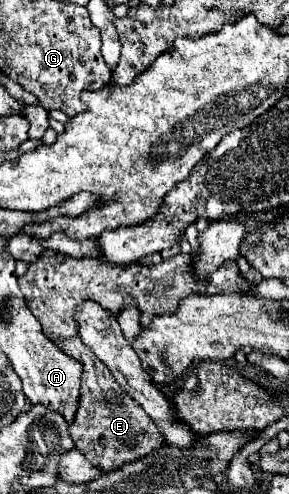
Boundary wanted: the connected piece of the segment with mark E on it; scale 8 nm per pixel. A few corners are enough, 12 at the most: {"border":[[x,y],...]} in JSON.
{"border":[[77,336],[53,342],[81,362],[83,396],[69,426],[103,474],[165,444]]}

